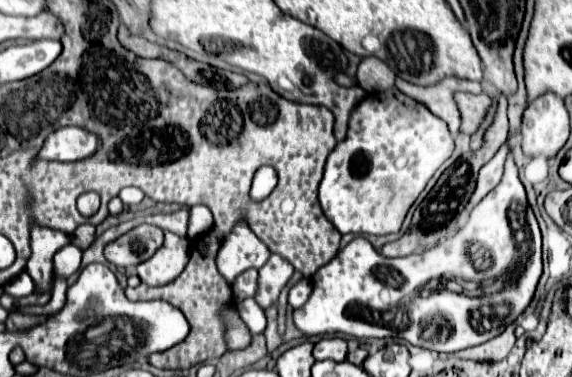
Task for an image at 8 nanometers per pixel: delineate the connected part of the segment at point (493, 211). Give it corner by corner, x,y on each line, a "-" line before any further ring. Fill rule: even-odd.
510,151
504,163
502,181
472,209
466,225
454,235
454,239
402,259
386,259
366,237
354,237
328,265
310,277
312,293
306,305
294,309
292,321
306,337
332,335
338,331
354,337
402,337
426,349
454,353
496,337
530,305
542,275
540,247
540,227
526,201
526,191
518,179
518,169
-
470,243
480,243
480,247
492,253
492,261
498,269
496,273
482,275
482,271
476,271
472,263
464,265
458,263
458,259
454,259
454,263
446,263
448,251
468,247
-
454,277
474,279
476,283
506,279
506,283
502,289
480,297
468,297
446,289
426,295
418,293
422,287
446,287

